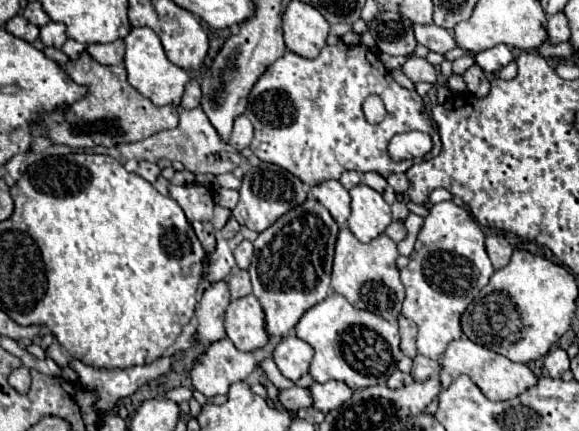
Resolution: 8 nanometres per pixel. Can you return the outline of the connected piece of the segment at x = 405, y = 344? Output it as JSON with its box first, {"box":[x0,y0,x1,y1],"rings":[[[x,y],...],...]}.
{"box":[399,316,417,358],"rings":[[[399,316],[399,332],[401,332],[401,352],[409,358],[417,356],[417,324],[413,320]]]}

